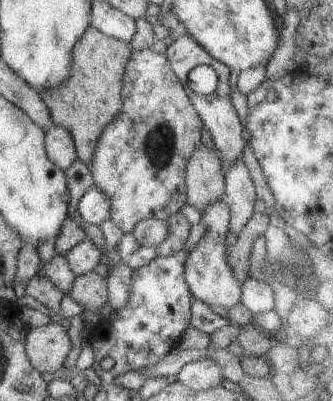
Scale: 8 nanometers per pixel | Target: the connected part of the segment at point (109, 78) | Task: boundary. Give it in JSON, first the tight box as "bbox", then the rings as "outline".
{"bbox":[38,25,132,167],"outline":[[[89,25],[72,46],[72,52],[70,52],[72,64],[70,64],[68,78],[54,88],[38,90],[52,122],[56,127],[62,127],[70,134],[77,158],[87,167],[91,166],[98,136],[102,134],[104,126],[112,122],[112,118],[120,112],[122,76],[131,51],[132,48],[128,42],[106,36],[94,26]]]}

